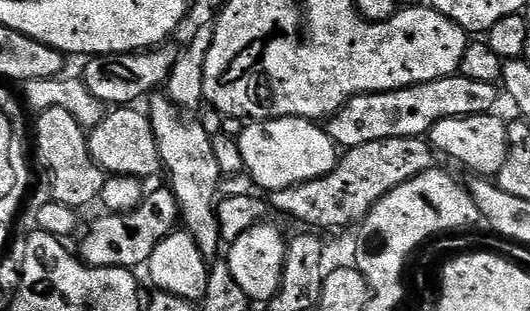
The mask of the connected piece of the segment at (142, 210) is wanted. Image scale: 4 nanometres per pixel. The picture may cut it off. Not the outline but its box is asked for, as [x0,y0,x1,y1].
[79,185,180,269]

